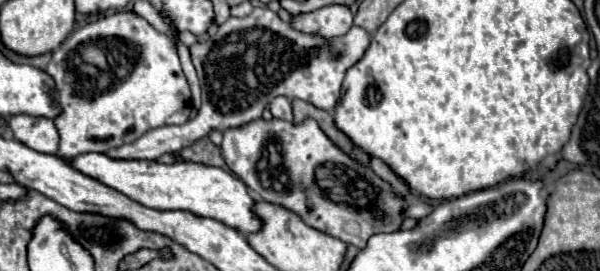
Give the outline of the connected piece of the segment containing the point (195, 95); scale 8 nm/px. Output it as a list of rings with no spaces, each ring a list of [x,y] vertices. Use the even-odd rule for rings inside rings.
[[[177,38],[177,43],[178,43],[177,51],[178,51],[179,59],[181,62],[181,66],[188,80],[188,83],[190,85],[190,90],[192,93],[191,105],[196,110],[199,110],[202,104],[202,99],[201,99],[202,91],[200,87],[200,81],[198,80],[199,78],[197,76],[195,67],[192,63],[189,49],[183,43],[181,43],[179,38]]]

